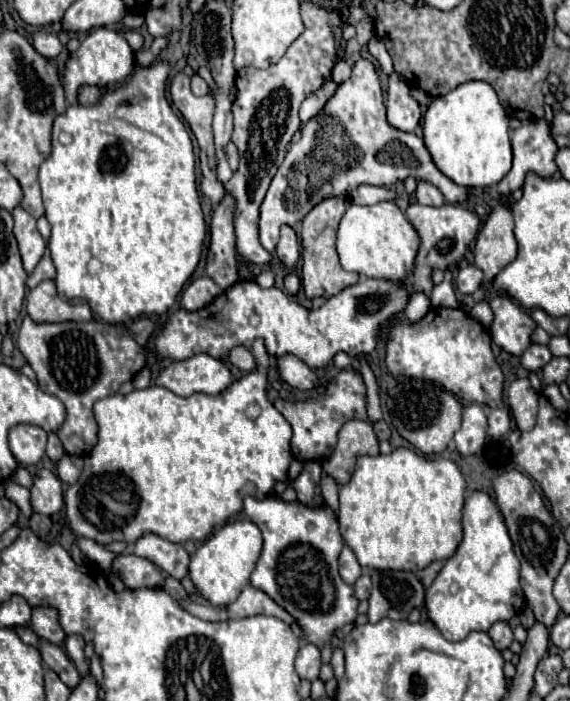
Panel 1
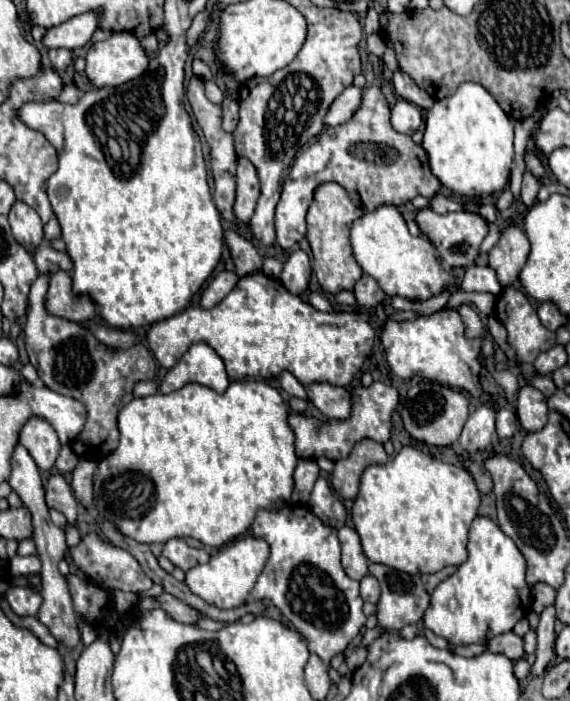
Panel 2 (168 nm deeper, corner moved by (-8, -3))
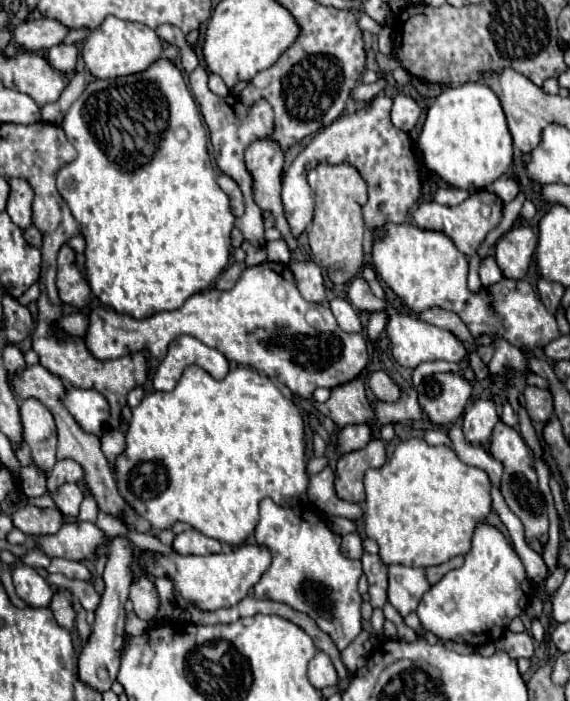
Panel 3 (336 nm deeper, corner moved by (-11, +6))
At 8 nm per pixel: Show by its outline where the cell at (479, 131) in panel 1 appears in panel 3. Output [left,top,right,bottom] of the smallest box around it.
[416,83,512,189]

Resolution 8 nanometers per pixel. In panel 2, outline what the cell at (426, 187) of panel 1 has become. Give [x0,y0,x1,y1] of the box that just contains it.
[431,194,463,214]

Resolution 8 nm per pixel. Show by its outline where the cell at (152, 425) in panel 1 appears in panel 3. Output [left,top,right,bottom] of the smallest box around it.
[116,365,308,545]

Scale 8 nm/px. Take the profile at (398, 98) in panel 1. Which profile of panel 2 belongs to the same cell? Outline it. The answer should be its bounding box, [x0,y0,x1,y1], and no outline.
[391,98,423,136]

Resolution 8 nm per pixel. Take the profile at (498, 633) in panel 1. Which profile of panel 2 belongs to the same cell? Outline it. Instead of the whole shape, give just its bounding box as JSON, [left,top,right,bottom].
[487,632,525,660]

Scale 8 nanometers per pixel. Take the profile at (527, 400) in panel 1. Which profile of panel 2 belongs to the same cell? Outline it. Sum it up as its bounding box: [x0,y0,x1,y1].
[517,384,549,432]

